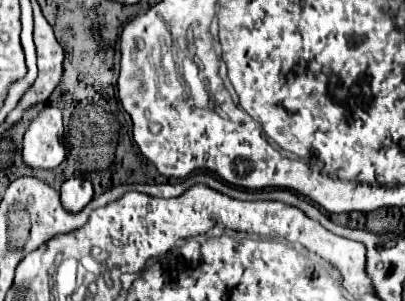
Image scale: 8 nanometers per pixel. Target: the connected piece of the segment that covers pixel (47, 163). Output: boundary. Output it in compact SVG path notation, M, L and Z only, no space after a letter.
M45 108L29 126L23 140L23 164L53 170L65 160L63 122L59 108Z

